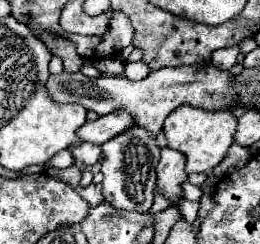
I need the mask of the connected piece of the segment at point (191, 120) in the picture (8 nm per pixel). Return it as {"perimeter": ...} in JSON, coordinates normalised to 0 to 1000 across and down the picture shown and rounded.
{"perimeter":[[[704,430],[704,447],[673,447],[627,512],[627,545],[642,561],[642,594],[712,635],[712,701],[773,709],[819,693],[865,643],[881,594],[896,586],[896,529],[912,512],[912,480],[888,455],[788,455],[735,447],[735,430]]]}

